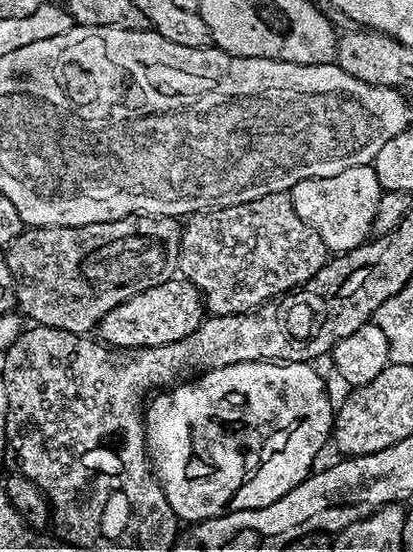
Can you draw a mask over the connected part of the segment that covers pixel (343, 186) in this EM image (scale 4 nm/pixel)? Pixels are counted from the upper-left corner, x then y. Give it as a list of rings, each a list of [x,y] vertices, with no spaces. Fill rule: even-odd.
[[[372,166],[343,169],[343,173],[335,173],[335,177],[299,181],[299,185],[295,185],[293,190],[288,192],[295,213],[309,224],[309,228],[333,253],[354,251],[370,238],[375,209],[382,194],[382,187]]]

